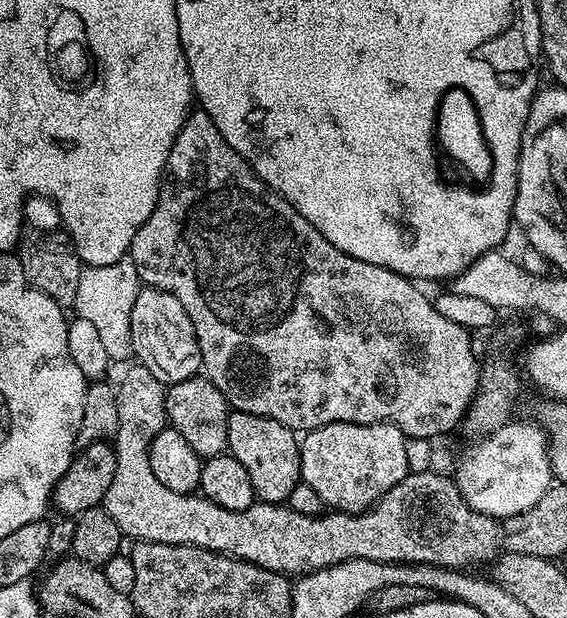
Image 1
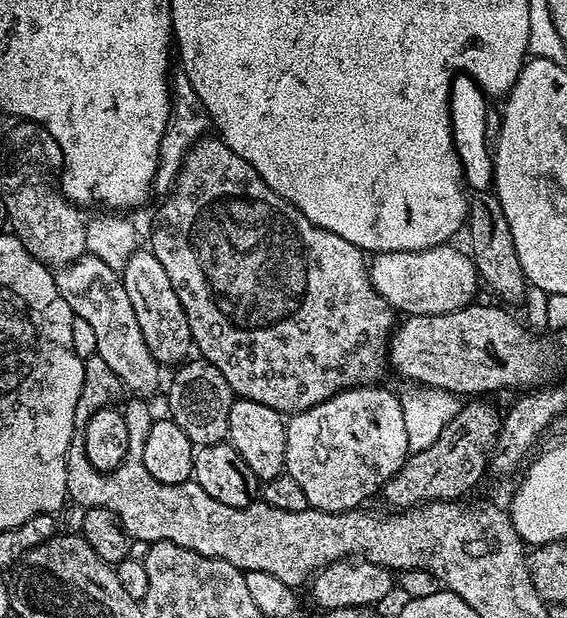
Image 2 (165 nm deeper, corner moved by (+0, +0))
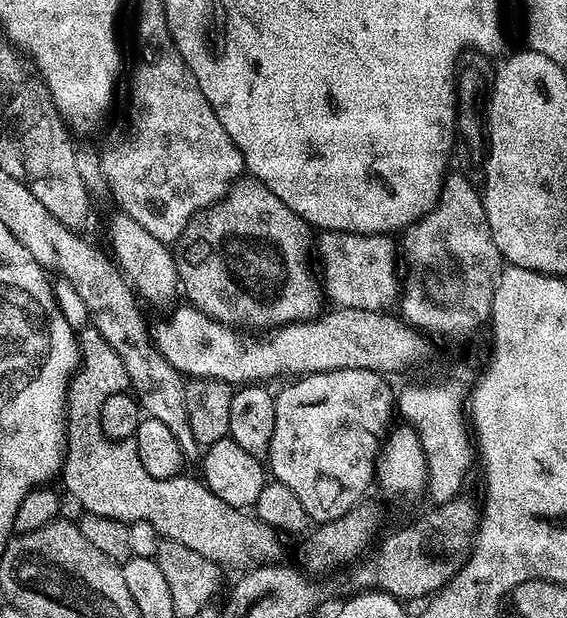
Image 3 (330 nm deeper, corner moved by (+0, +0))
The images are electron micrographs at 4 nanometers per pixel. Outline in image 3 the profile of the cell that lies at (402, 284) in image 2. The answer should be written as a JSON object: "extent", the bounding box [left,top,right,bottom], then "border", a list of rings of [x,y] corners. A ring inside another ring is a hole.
{"extent":[318,231,402,310],"border":[[[321,231],[318,236],[318,264],[324,267],[322,288],[333,305],[358,310],[387,309],[402,292],[402,276],[396,273],[398,244],[391,235],[363,236],[353,232]]]}

